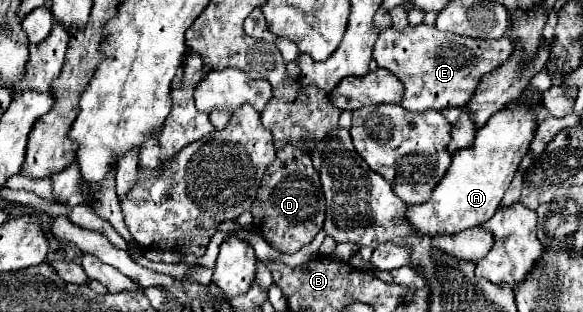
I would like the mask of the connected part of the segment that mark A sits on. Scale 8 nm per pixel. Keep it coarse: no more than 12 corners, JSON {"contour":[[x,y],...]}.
{"contour":[[541,95],[497,111],[407,219],[421,235],[491,219]]}

